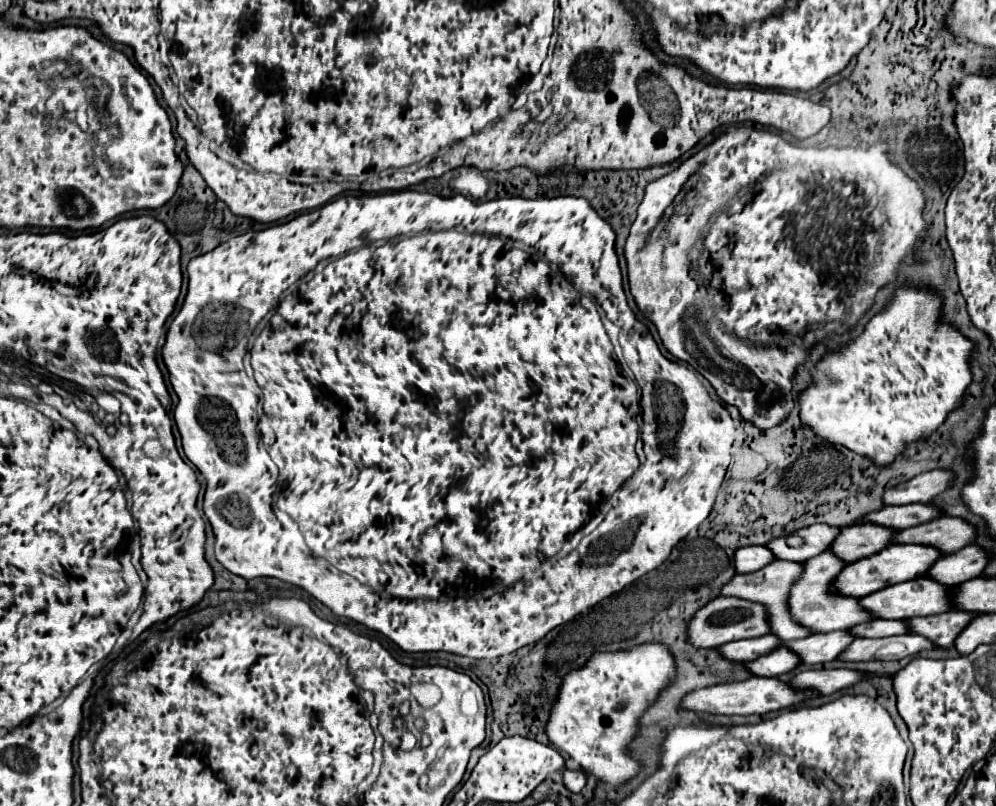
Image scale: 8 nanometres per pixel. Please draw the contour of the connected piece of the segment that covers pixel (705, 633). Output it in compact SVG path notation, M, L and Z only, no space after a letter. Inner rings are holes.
M718 596L702 610L698 610L698 614L692 618L690 622L692 626L688 628L688 638L692 644L696 644L696 648L710 648L710 646L722 646L732 640L758 638L770 632L766 616L768 608L764 608L764 604L750 604L750 600Z

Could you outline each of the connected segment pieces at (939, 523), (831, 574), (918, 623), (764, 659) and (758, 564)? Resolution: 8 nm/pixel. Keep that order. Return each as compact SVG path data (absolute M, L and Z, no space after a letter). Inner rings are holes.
M940 516L932 522L900 530L894 536L894 542L930 544L940 548L944 554L958 552L960 548L974 544L974 540L976 540L976 526L968 524L962 518L952 516Z
M832 550L822 552L820 556L814 556L812 560L806 562L800 580L792 586L792 592L790 592L792 616L794 616L800 624L812 628L814 632L832 632L832 630L852 628L852 626L856 626L856 624L862 624L862 622L872 620L872 616L868 618L866 612L864 612L864 608L860 608L860 598L832 592L832 586L834 586L834 582L836 582L834 578L836 578L846 566L848 566L848 562L838 560L838 556L836 556Z
M944 612L936 616L924 616L924 618L912 618L908 620L910 632L930 638L940 648L952 648L960 632L970 624L978 614L976 612Z
M776 648L774 652L770 652L768 656L760 656L758 660L748 662L748 670L756 676L780 676L786 674L790 670L794 670L796 666L800 666L800 656L796 658L796 652L792 652L790 648Z
M744 546L736 550L736 572L738 574L750 574L758 568L764 568L774 560L772 552L768 552L768 546Z

